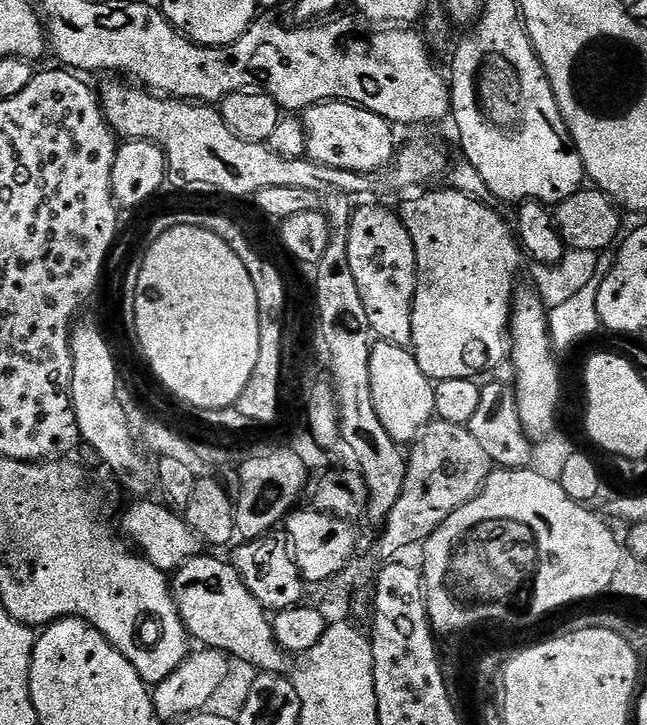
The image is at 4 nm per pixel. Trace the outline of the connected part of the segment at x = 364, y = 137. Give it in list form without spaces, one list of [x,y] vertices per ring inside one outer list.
[[[330,100],[327,104],[316,104],[307,109],[302,116],[304,129],[308,135],[307,159],[315,160],[318,164],[325,164],[331,168],[341,168],[351,172],[379,173],[379,168],[384,168],[393,163],[398,152],[398,143],[393,125],[383,120],[378,114],[361,108],[359,104],[346,104],[342,100]]]

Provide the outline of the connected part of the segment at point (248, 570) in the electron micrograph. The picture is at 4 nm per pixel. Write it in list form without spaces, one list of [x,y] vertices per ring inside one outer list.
[[[273,530],[267,536],[237,543],[232,550],[230,562],[234,570],[238,570],[246,590],[250,590],[250,594],[254,594],[256,601],[269,613],[275,614],[287,608],[295,608],[305,599],[306,581],[298,570],[296,558],[292,555],[287,539],[279,531]]]

